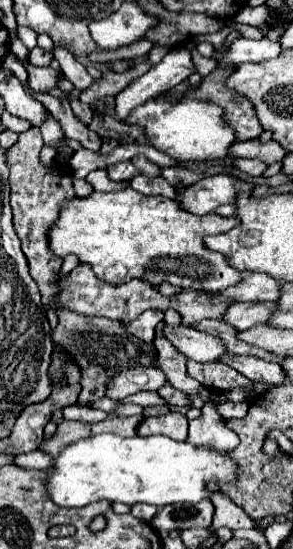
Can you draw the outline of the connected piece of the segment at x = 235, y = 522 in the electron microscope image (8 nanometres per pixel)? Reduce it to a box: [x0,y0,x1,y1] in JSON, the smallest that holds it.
[210,493,254,531]

